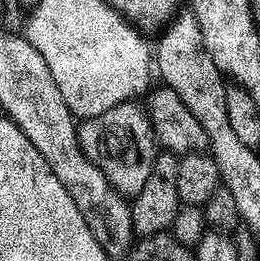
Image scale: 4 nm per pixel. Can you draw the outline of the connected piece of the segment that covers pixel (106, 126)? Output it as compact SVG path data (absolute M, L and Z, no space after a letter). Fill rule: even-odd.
M128 102L113 106L103 114L84 119L78 125L81 150L85 150L89 162L93 162L93 166L105 174L108 182L124 198L141 194L141 186L145 186L157 155L157 141L151 128L151 119L137 104Z

